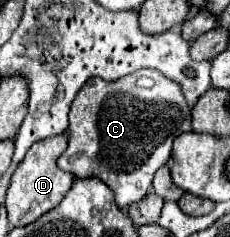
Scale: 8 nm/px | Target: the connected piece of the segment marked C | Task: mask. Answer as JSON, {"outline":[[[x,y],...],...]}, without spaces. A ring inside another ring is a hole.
{"outline":[[[140,69],[140,73],[126,75],[114,83],[106,83],[96,77],[96,79],[90,79],[78,91],[72,103],[70,125],[68,125],[68,149],[60,155],[58,167],[66,173],[72,173],[78,179],[96,177],[104,181],[114,191],[116,205],[124,209],[148,195],[154,173],[162,165],[166,165],[166,161],[170,159],[174,137],[190,129],[192,129],[190,127],[190,107],[186,105],[180,87],[174,81],[162,77],[162,73],[152,71],[152,69]],[[140,77],[154,77],[154,85],[150,89],[138,89],[136,81]]]}

